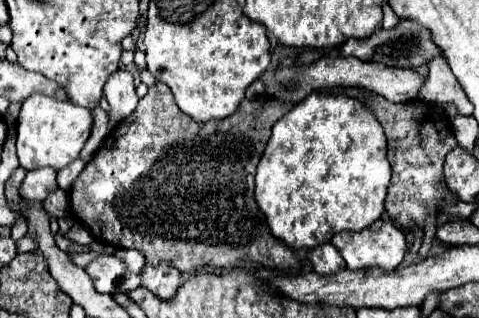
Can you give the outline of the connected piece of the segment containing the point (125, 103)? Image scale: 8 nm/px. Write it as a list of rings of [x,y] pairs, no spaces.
[[[118,69],[118,73],[112,73],[112,77],[104,85],[104,97],[110,103],[110,123],[116,125],[122,119],[132,113],[138,105],[138,95],[134,91],[134,77],[126,69]]]

